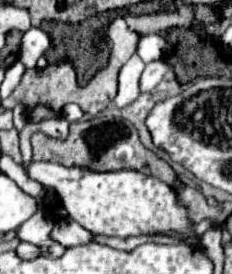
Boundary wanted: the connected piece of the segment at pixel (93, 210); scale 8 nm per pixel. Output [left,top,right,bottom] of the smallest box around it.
[27,162,193,238]

